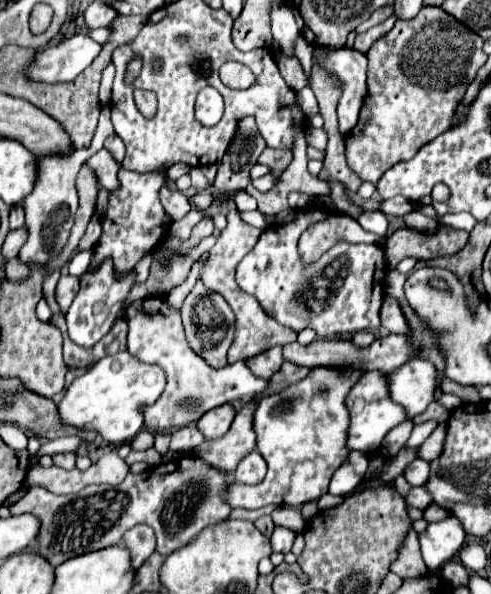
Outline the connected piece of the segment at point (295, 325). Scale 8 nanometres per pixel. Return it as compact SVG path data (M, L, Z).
M316 207L306 212L300 209L293 222L267 228L255 248L237 264L235 280L243 292L257 298L271 318L297 332L313 328L319 338L355 334L359 330L375 332L381 326L379 310L383 304L383 280L387 274L385 254L379 244L349 244L337 240L313 266L305 268L299 262L297 240L301 232L326 217L326 209Z

